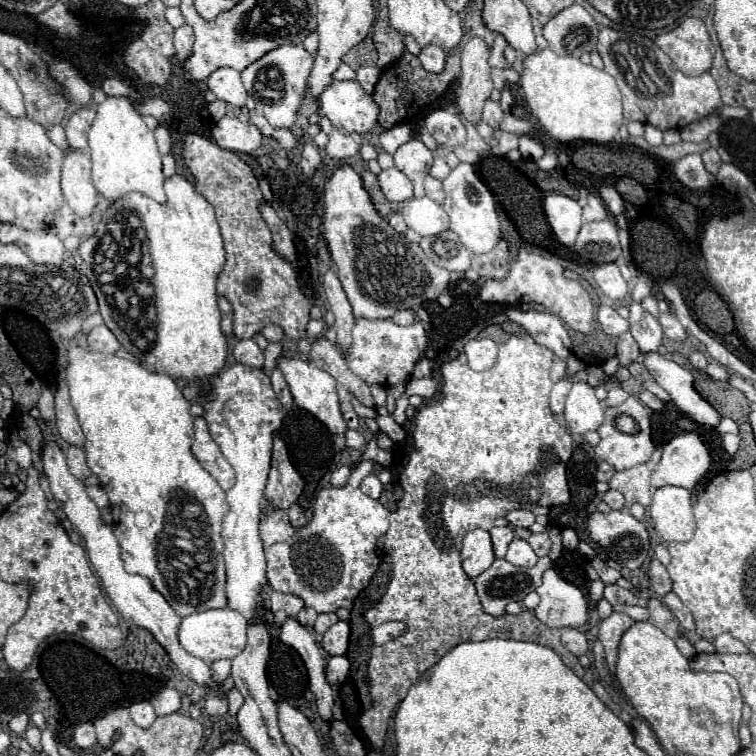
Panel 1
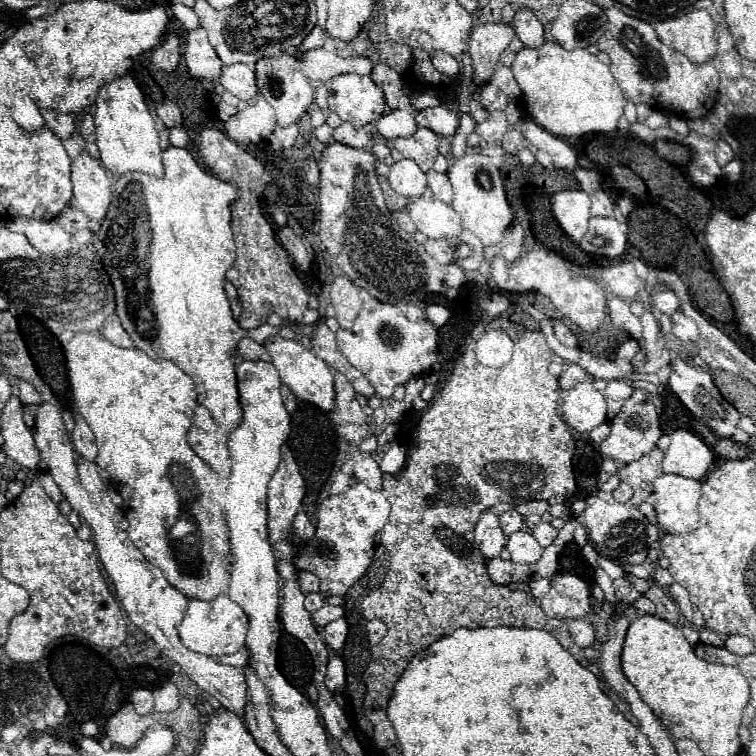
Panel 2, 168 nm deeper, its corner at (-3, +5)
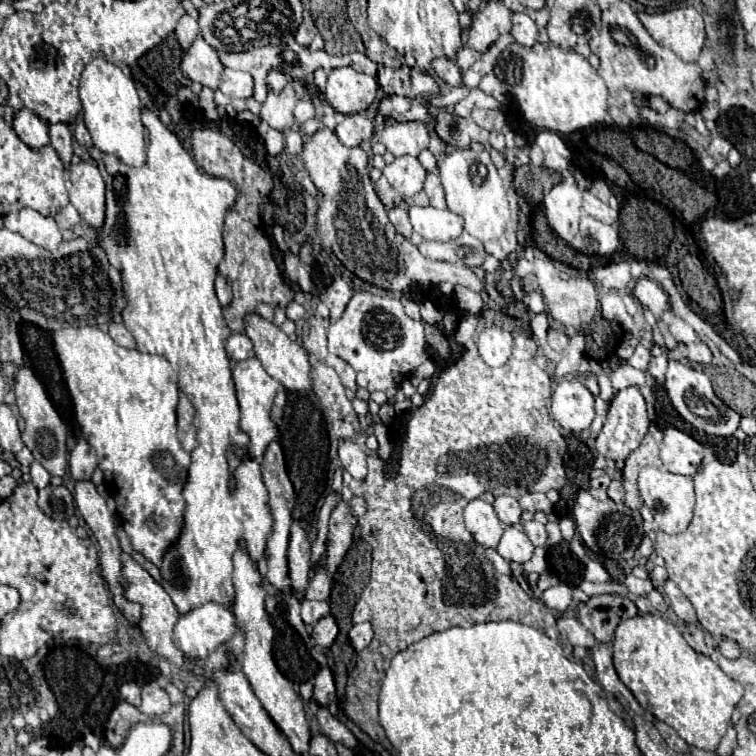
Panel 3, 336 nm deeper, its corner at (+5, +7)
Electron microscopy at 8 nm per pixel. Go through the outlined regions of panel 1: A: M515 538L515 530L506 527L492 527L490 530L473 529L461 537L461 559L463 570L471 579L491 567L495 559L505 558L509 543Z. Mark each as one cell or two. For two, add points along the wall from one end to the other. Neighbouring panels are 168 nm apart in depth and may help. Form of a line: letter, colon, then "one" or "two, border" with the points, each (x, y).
A: two, border (489, 530), (493, 553), (496, 557)

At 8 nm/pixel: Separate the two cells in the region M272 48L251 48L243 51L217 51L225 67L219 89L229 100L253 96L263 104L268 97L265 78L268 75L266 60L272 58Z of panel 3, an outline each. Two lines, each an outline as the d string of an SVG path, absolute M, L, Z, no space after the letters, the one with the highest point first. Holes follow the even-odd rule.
M251 48L243 51L217 51L218 59L225 68L249 72L255 83L253 98L263 104L268 97L265 78L268 75L266 60L272 58L272 48Z
M225 68L219 89L229 100L247 99L253 96L255 83L249 72Z

